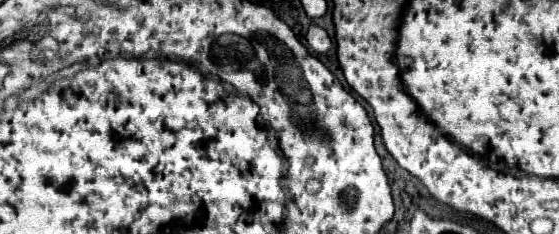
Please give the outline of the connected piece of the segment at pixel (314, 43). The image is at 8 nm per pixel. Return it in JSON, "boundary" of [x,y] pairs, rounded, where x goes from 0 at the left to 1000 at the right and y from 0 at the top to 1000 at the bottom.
{"boundary":[[[556,103],[553,111],[553,128],[549,128],[549,188],[564,214],[564,222],[571,222],[571,231],[578,231],[578,222],[585,222],[589,214],[589,197],[592,197],[592,171],[589,171],[589,154],[585,154],[585,137],[578,128],[578,120],[571,120],[571,111],[564,111],[564,103]]]}

